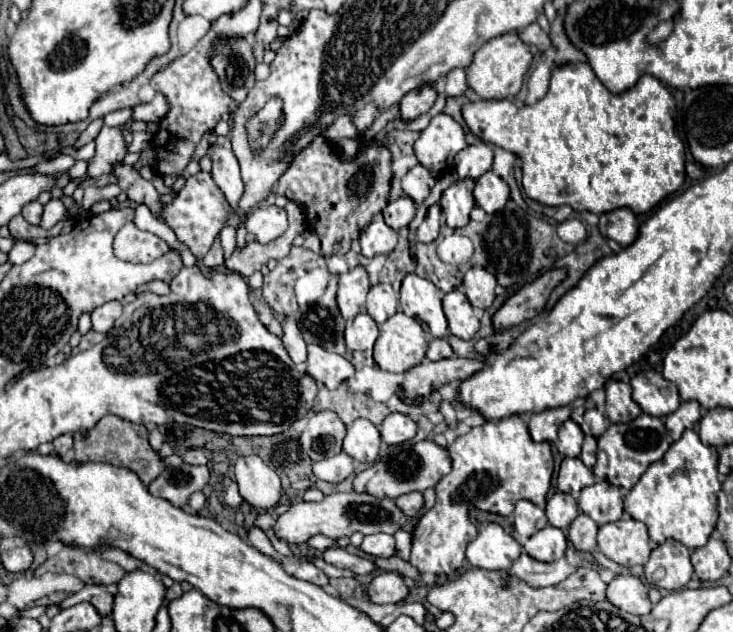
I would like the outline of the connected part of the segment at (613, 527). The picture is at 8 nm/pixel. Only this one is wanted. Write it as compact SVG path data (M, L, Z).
M630 516L600 526L598 548L616 564L630 568L646 564L650 556L650 540L646 526Z

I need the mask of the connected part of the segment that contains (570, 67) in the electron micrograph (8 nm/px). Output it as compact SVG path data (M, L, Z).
M564 64L552 70L546 98L532 106L518 108L512 100L478 100L462 108L468 128L482 140L514 152L522 162L524 192L546 206L568 204L574 210L604 214L616 208L630 208L634 214L648 214L684 182L684 144L674 128L670 106L674 98L654 76L640 76L632 90L612 94L596 78L590 64Z

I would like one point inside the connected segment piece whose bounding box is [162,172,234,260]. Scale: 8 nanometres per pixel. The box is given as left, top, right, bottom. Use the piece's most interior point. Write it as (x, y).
(197, 214)

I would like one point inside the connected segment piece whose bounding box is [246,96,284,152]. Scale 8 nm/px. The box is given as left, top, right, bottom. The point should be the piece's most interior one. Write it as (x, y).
(260, 128)

